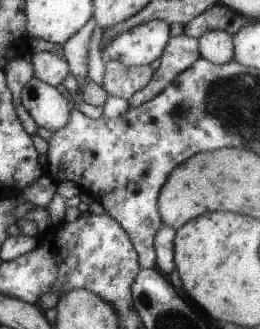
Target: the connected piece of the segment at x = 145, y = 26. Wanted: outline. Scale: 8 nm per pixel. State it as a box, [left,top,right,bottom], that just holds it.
[102,19,171,67]

